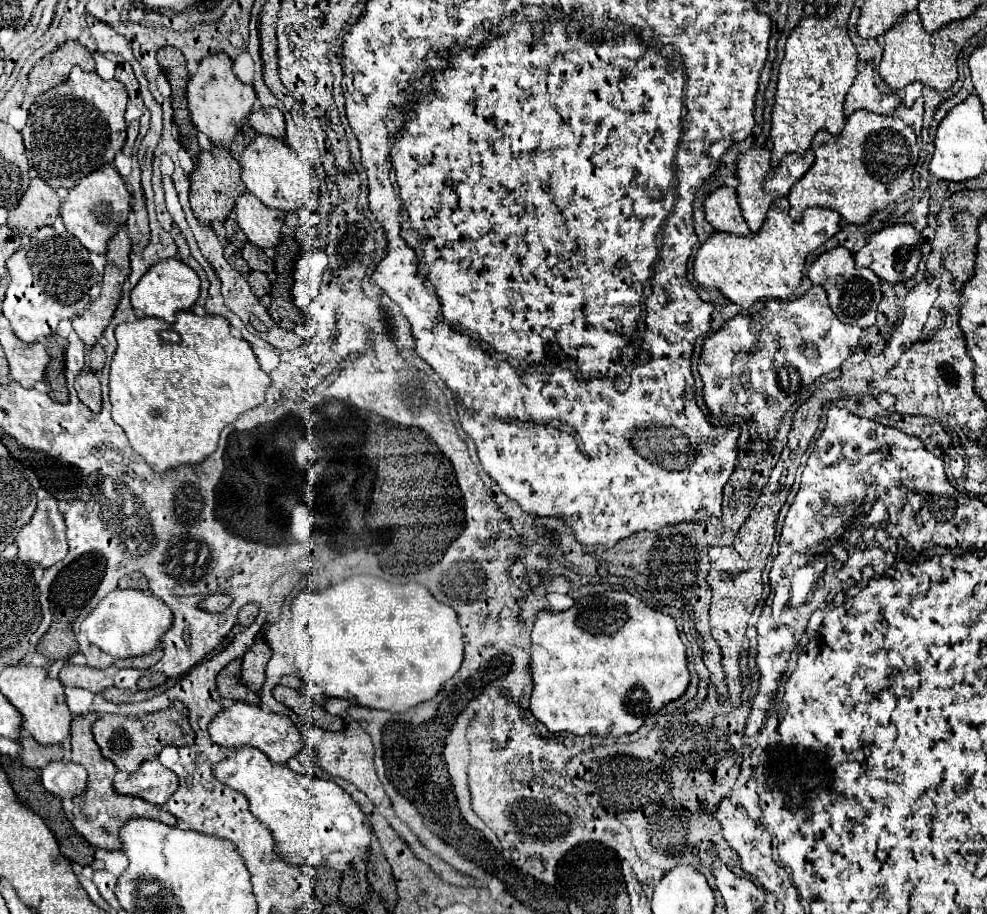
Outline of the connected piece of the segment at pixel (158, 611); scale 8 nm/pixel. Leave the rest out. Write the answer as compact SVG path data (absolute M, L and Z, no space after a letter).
M115 590L107 594L97 608L81 622L81 632L91 644L113 658L145 656L155 650L161 636L171 628L171 610L159 598L141 590Z

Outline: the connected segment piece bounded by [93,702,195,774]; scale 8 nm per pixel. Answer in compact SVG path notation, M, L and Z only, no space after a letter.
M173 702L167 710L147 714L139 720L127 716L105 714L93 724L95 742L101 748L101 754L111 760L119 770L135 772L145 760L157 756L165 746L191 746L195 732L187 720L187 708L181 702Z

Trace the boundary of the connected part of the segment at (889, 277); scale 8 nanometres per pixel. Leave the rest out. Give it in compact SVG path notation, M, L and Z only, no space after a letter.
M899 224L899 226L885 226L881 232L873 234L867 244L855 254L855 264L857 266L867 266L871 268L881 280L889 284L905 282L915 276L917 266L921 262L921 252L919 252L919 236L913 226L909 224Z

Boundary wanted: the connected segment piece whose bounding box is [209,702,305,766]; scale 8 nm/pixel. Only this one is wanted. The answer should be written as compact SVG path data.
M235 702L229 710L219 712L219 716L209 724L209 734L215 744L231 750L243 748L243 746L259 748L269 756L271 762L281 766L287 764L291 758L295 758L305 748L301 742L301 732L293 726L293 722L287 716L263 712L259 706L245 704L245 702Z

